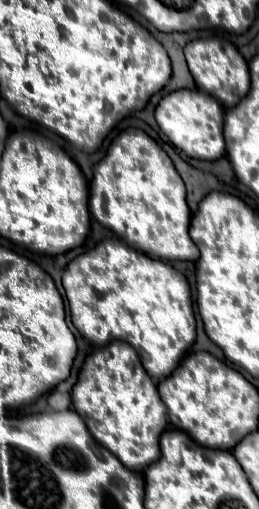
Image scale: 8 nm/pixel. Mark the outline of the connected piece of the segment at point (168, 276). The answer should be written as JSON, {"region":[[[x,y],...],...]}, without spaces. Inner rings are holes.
{"region":[[[106,239],[92,251],[76,257],[64,271],[62,285],[70,303],[70,317],[74,327],[96,347],[104,347],[112,341],[126,341],[136,349],[148,375],[158,383],[166,379],[188,353],[196,339],[196,319],[192,311],[192,295],[186,277],[148,255],[130,249],[120,239]]]}

